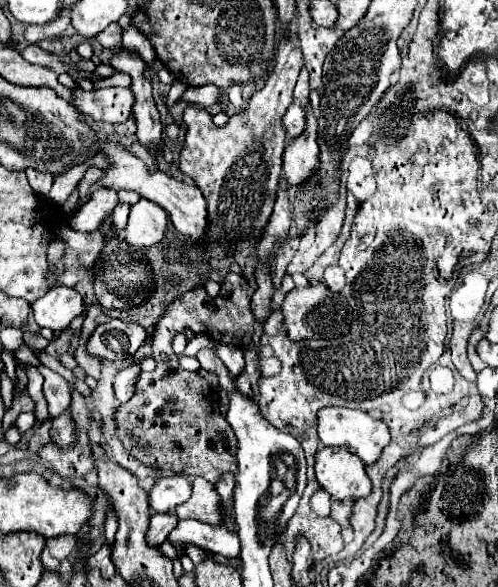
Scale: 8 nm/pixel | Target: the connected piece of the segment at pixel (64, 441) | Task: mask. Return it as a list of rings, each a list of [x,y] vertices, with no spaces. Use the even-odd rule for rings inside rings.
[[[65,410],[59,418],[53,418],[51,438],[53,438],[61,448],[71,448],[71,444],[75,442],[75,422],[71,420],[69,410]]]

